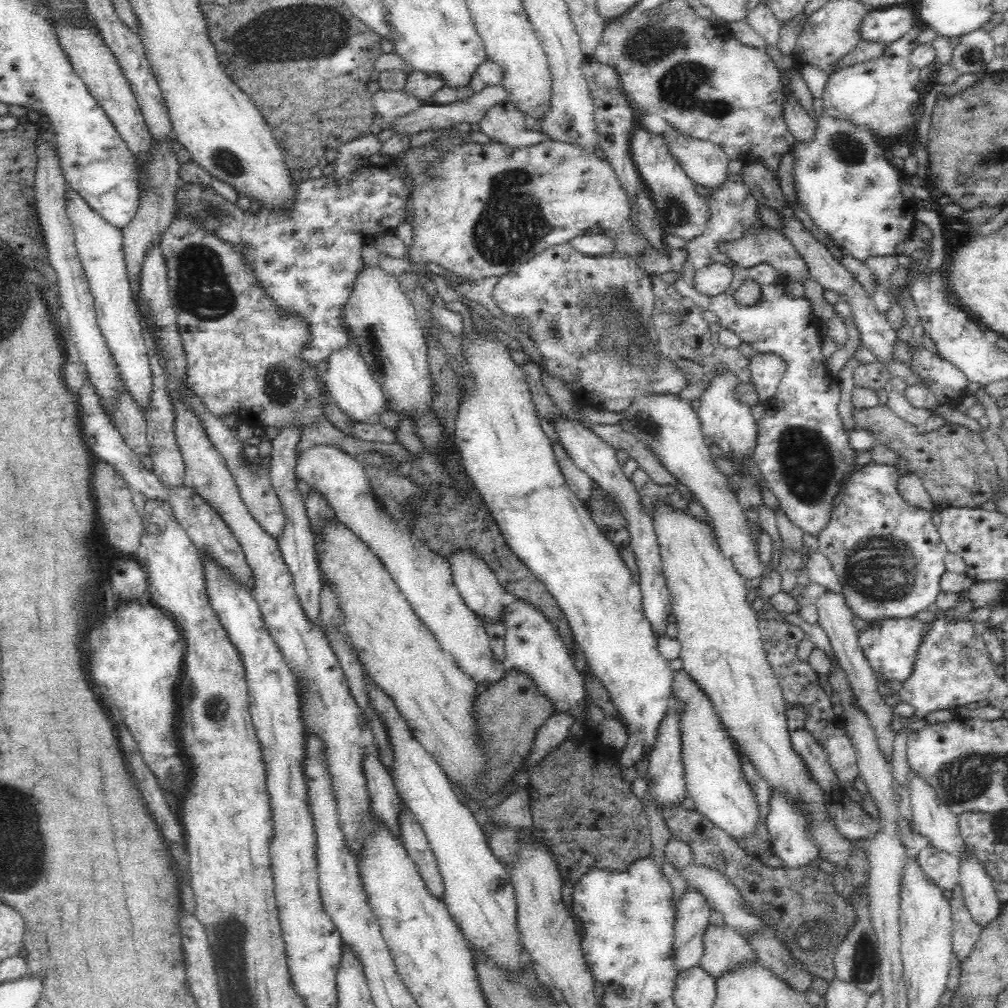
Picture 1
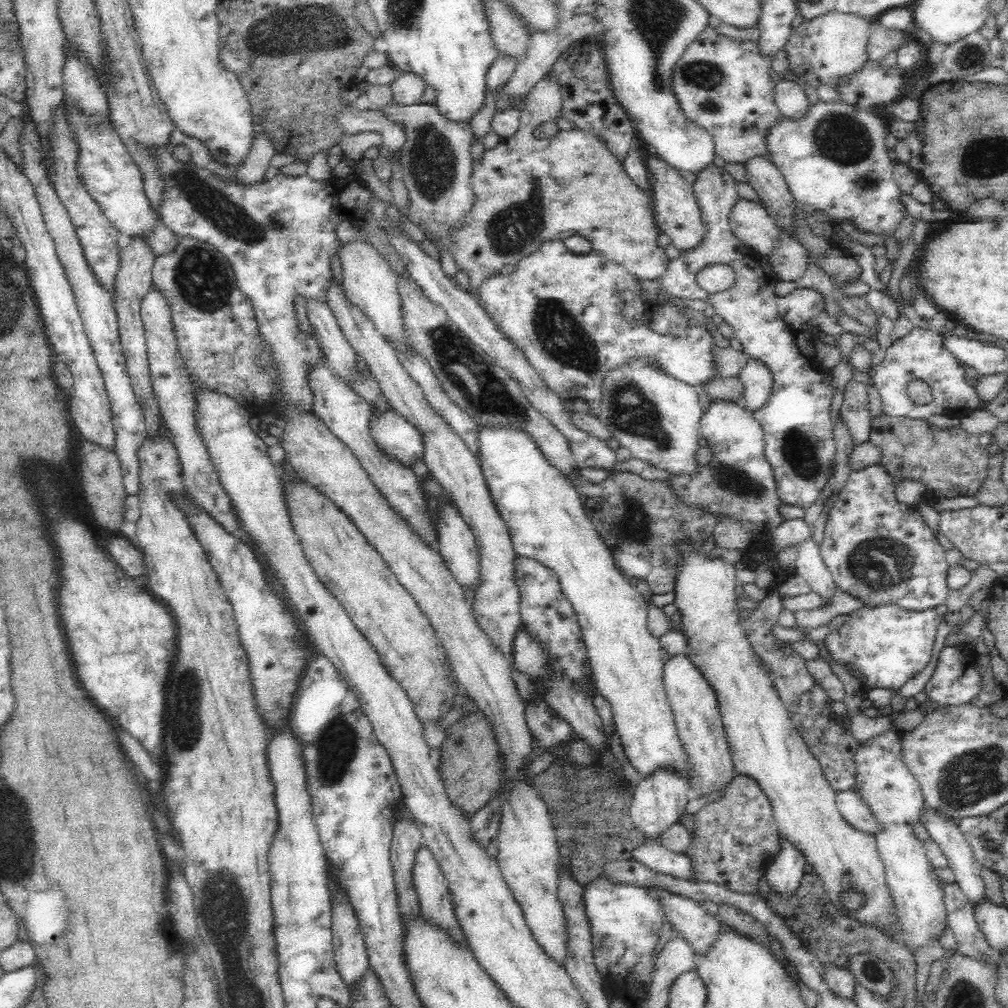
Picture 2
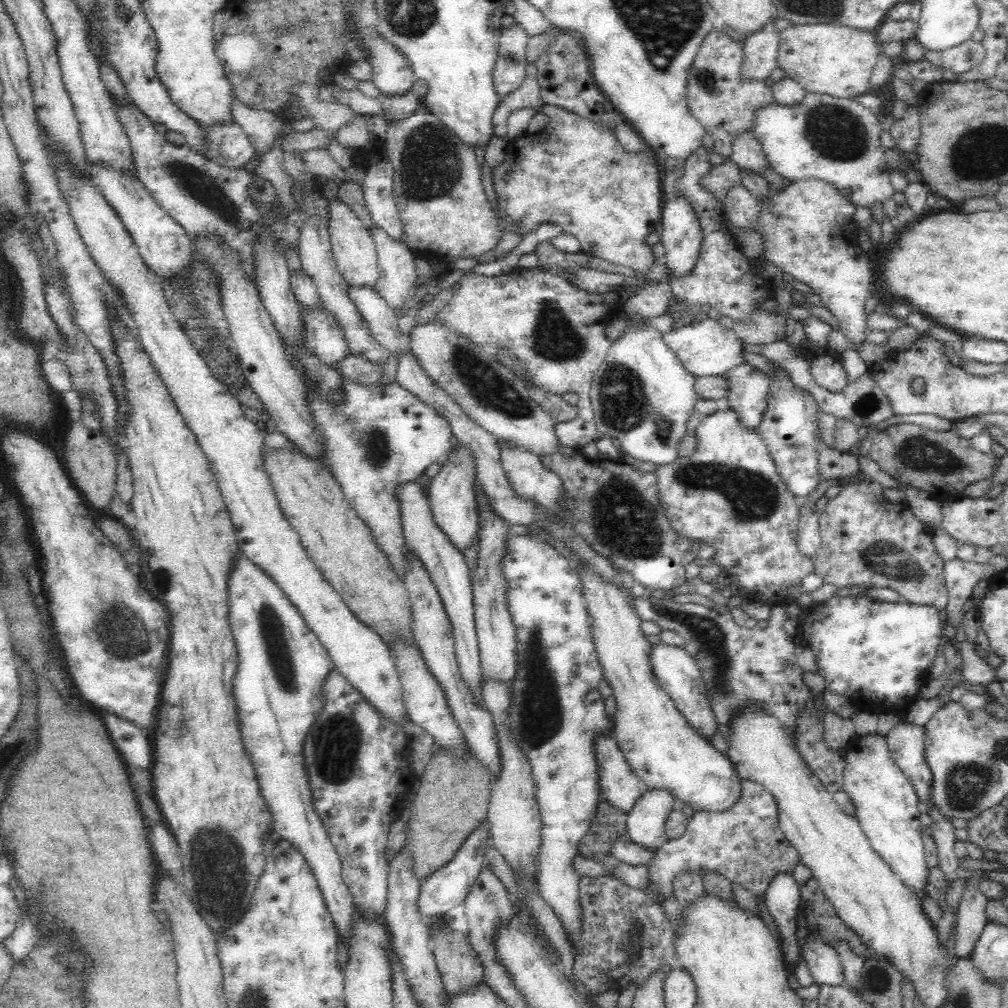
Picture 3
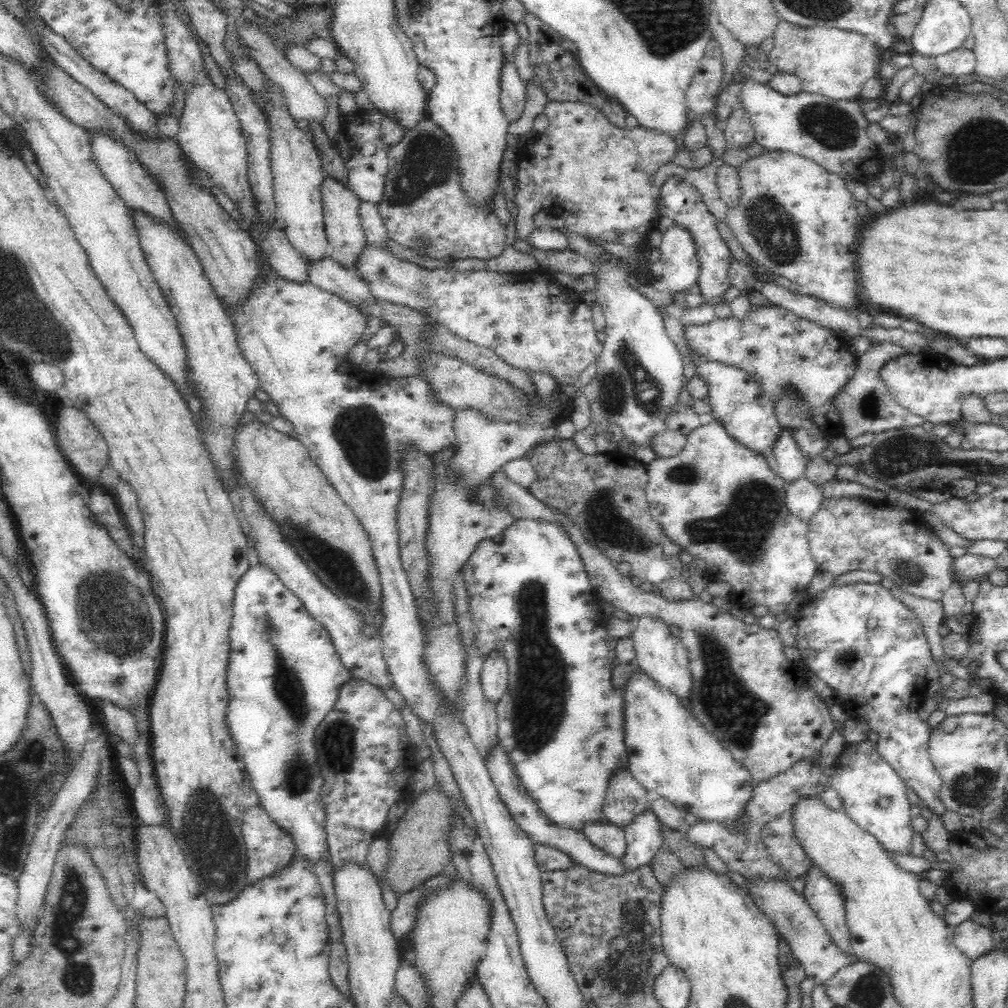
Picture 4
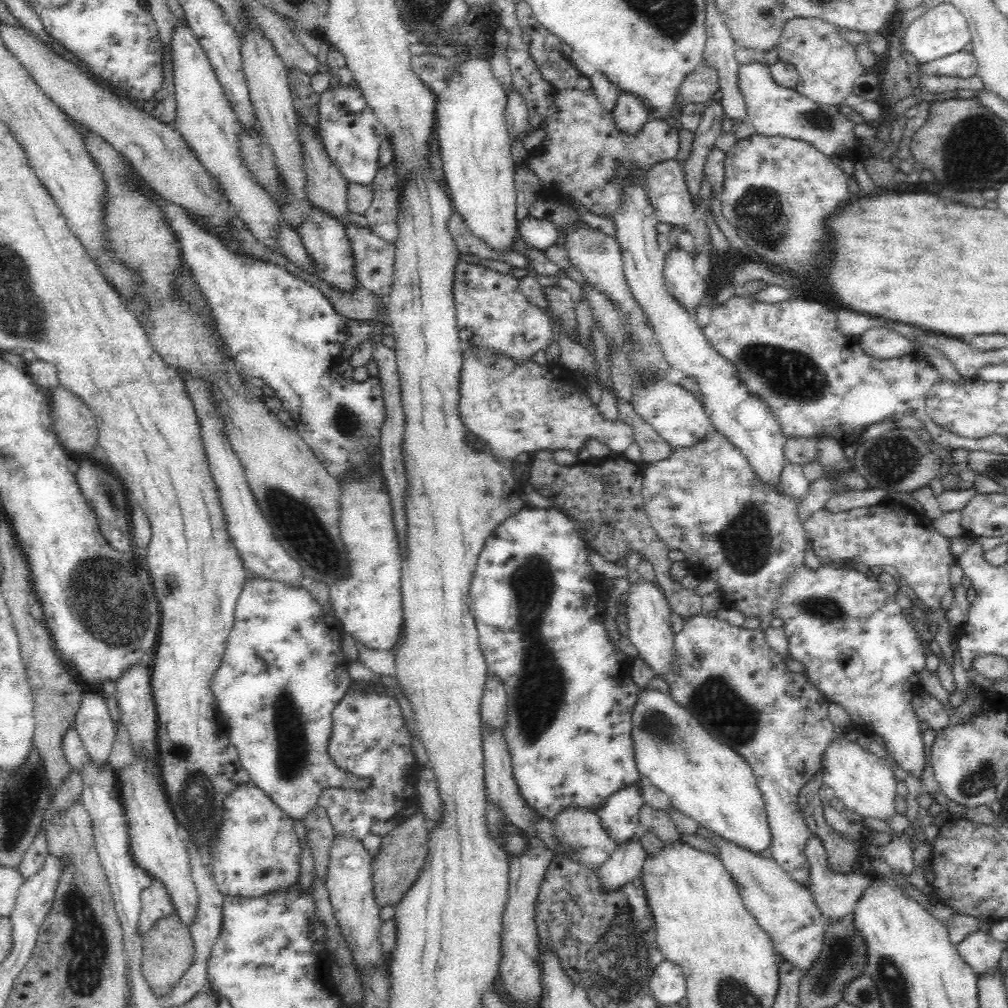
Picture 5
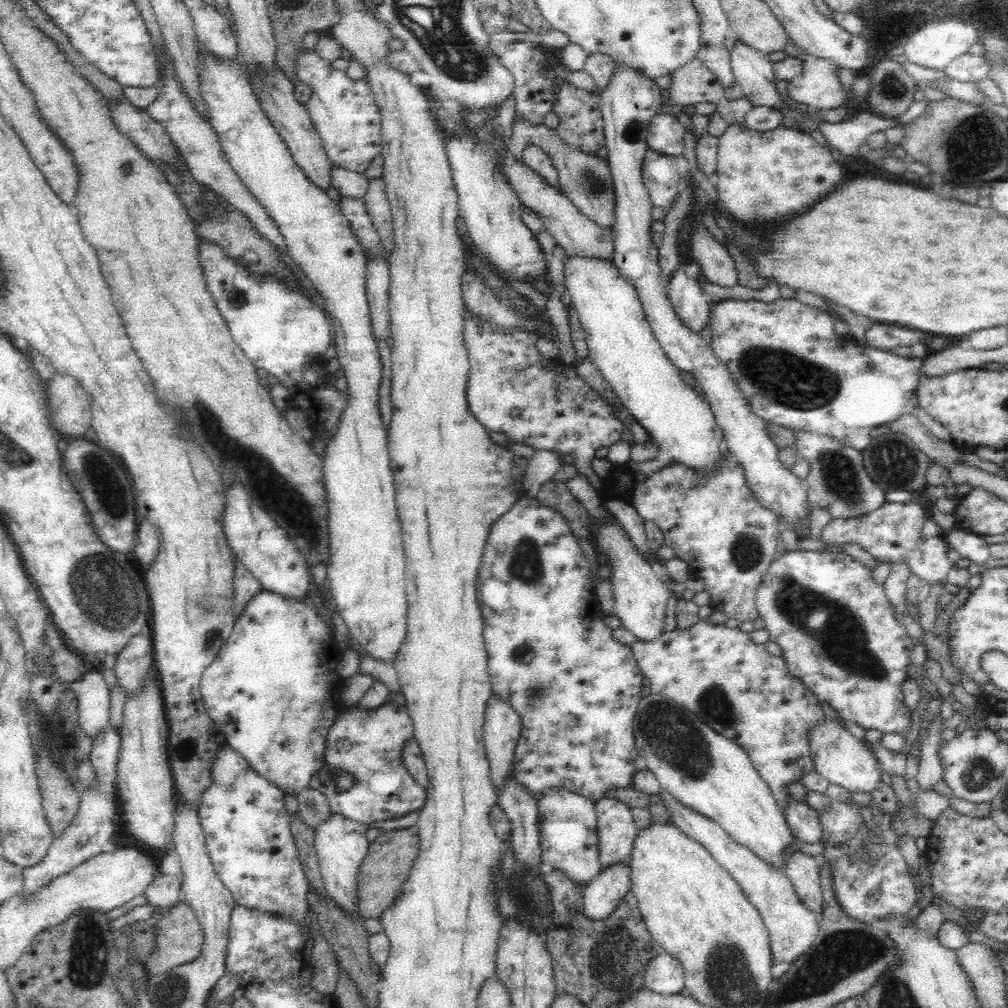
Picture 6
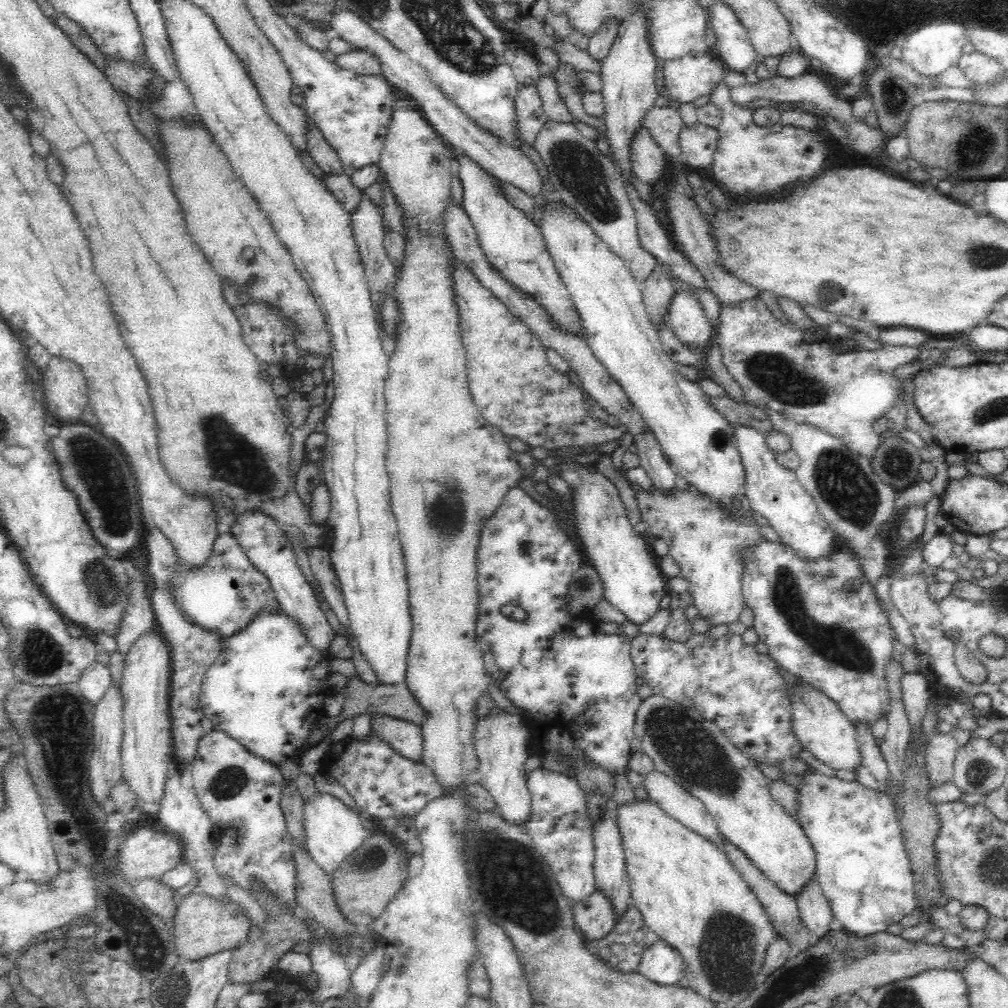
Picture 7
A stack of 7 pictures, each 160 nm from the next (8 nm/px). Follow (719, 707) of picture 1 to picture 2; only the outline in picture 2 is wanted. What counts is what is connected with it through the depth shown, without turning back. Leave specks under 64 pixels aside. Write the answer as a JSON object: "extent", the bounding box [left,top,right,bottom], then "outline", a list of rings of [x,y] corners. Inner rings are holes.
{"extent":[672,538,900,939],"outline":[[[680,538],[674,544],[674,551],[680,555],[680,566],[676,568],[676,578],[672,588],[673,603],[681,616],[680,631],[686,639],[684,655],[702,673],[702,677],[708,681],[716,694],[736,773],[748,775],[762,787],[771,802],[773,817],[778,824],[779,832],[804,853],[808,864],[814,866],[813,872],[823,882],[826,894],[834,906],[848,918],[855,918],[863,924],[872,924],[874,928],[883,930],[889,937],[900,939],[894,903],[885,881],[885,866],[879,857],[875,836],[853,828],[838,812],[835,799],[837,790],[829,785],[819,761],[812,755],[808,745],[796,731],[788,707],[782,703],[771,675],[762,665],[762,661],[744,632],[745,628],[741,626],[742,618],[739,614],[742,610],[737,605],[740,584],[736,580],[734,565],[728,564],[722,556],[716,557],[709,552],[703,552],[701,546],[702,544],[700,546],[691,544],[689,538]],[[846,874],[851,880],[849,886],[862,890],[866,894],[866,904],[857,910],[849,910],[840,902],[840,890],[848,886],[844,877]]]}

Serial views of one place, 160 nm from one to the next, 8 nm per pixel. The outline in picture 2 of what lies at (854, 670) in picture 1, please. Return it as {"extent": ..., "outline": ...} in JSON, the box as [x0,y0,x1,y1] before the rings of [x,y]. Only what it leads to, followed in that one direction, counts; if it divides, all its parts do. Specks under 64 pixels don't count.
{"extent":[794,538,838,605],"outline":[[[811,538],[799,543],[794,573],[803,576],[811,590],[820,595],[821,604],[827,605],[838,590],[831,572],[824,565],[819,547]]]}

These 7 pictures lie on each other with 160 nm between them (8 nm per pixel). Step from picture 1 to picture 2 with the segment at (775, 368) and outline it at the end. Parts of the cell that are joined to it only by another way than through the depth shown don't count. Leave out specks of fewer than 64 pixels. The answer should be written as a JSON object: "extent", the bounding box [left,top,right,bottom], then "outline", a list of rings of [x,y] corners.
{"extent":[737,358,773,410],"outline":[[[749,358],[737,376],[744,385],[743,397],[737,402],[748,410],[761,409],[771,396],[773,387],[772,371],[756,358]]]}

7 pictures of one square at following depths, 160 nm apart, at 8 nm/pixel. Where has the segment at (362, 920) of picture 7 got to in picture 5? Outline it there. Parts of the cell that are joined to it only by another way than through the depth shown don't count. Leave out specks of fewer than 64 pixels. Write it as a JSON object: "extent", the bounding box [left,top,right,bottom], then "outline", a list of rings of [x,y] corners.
{"extent":[372,810,430,908],"outline":[[[420,810],[403,818],[391,832],[382,837],[380,852],[372,861],[375,897],[381,908],[388,904],[395,905],[419,877],[428,856],[430,831],[428,820]]]}

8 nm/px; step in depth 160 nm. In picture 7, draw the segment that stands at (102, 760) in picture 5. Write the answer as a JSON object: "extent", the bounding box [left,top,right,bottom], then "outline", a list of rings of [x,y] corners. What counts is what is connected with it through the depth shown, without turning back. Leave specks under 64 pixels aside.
{"extent":[77,661,112,708],"outline":[[[94,661],[84,670],[77,683],[82,695],[93,708],[96,708],[104,698],[105,691],[112,686],[110,669],[104,664]]]}

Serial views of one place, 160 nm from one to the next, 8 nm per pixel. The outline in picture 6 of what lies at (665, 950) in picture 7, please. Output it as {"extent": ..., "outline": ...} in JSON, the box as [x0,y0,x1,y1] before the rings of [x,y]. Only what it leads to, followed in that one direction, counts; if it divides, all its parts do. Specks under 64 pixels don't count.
{"extent":[644,952,685,994],"outline":[[[659,952],[646,965],[644,984],[648,990],[656,994],[678,994],[685,986],[681,962],[666,952]]]}

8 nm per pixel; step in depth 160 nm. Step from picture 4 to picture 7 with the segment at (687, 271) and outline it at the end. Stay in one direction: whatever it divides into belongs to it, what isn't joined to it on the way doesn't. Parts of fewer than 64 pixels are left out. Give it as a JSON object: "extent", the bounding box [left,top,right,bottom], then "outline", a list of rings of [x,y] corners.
{"extent":[667,291,714,346],"outline":[[[676,291],[668,308],[667,322],[682,343],[702,346],[713,336],[710,330],[714,328],[705,315],[702,303],[688,291]]]}

